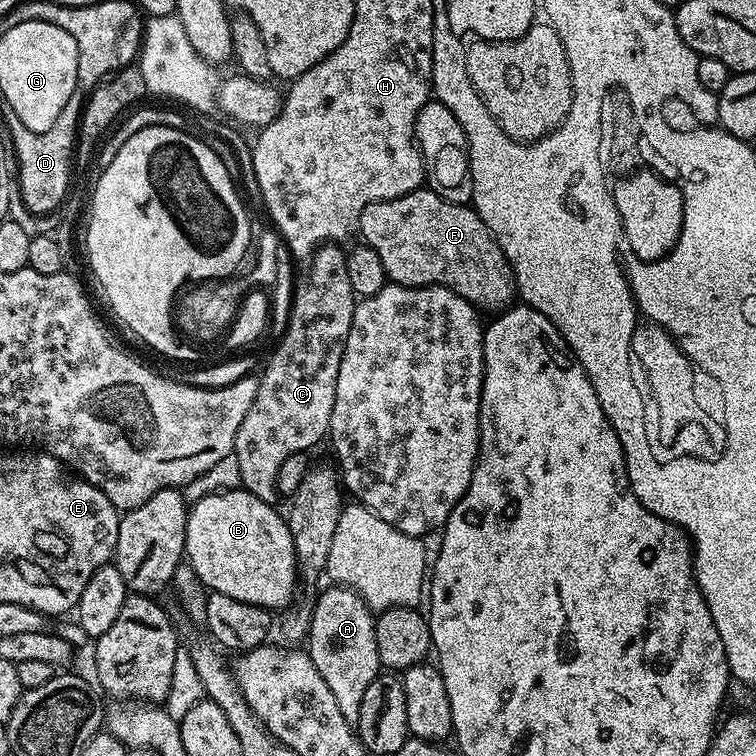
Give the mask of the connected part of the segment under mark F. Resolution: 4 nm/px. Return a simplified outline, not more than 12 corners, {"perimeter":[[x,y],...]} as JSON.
{"perimeter":[[428,186],[360,212],[391,283],[499,314],[517,299],[486,222]]}

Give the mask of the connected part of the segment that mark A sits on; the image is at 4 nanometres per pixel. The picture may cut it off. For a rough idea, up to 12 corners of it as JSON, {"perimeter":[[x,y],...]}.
{"perimeter":[[349,587],[315,597],[306,651],[356,725],[382,672],[374,612]]}

